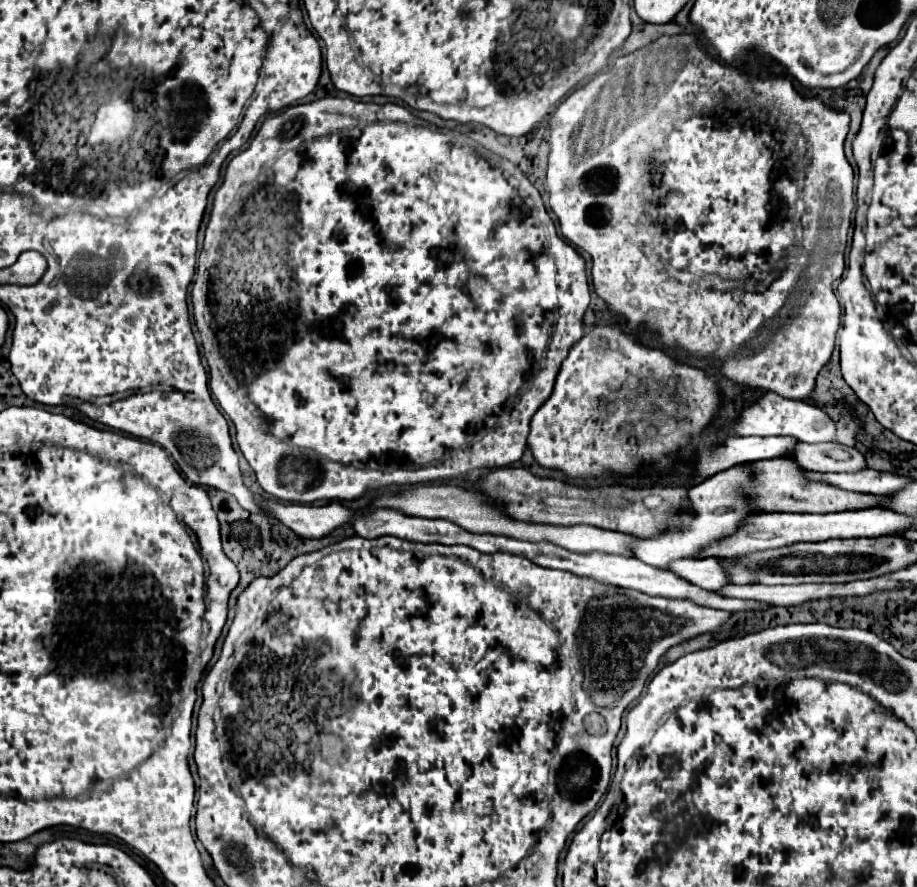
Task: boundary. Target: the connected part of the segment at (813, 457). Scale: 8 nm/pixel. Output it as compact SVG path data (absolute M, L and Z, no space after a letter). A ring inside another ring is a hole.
M802 444L792 456L804 470L812 472L860 472L868 468L866 458L850 446L832 444Z

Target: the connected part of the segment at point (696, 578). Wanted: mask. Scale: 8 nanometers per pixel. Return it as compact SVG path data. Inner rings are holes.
M720 558L676 560L676 564L672 564L672 572L706 590L720 590L730 584L728 570L724 568Z

